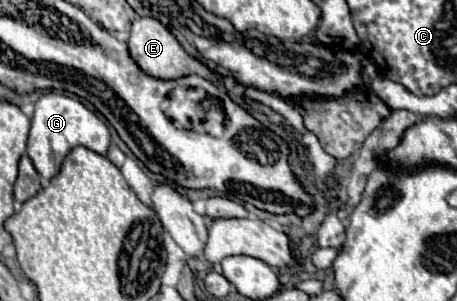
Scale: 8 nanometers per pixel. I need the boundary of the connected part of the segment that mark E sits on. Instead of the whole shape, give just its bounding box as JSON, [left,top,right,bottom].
[129,18,221,84]

